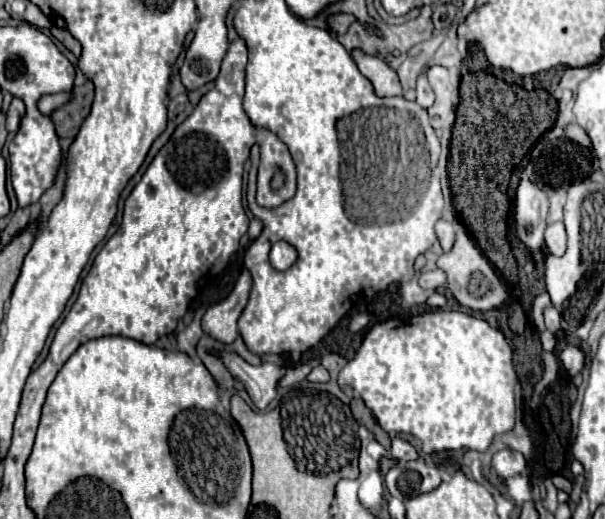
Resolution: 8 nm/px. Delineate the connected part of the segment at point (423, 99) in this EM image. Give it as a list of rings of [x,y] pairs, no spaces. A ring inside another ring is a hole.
[[[426,66],[422,73],[420,74],[420,79],[417,80],[416,84],[416,103],[420,105],[420,107],[424,107],[424,109],[428,109],[428,107],[432,107],[432,103],[434,103],[434,91],[432,91],[432,87],[430,83],[426,81],[426,71],[428,71],[428,67]]]

